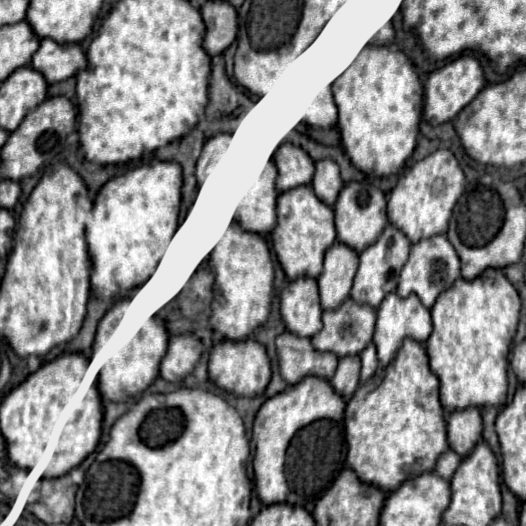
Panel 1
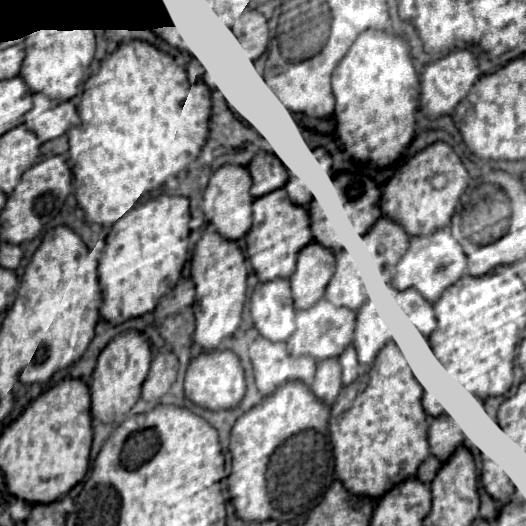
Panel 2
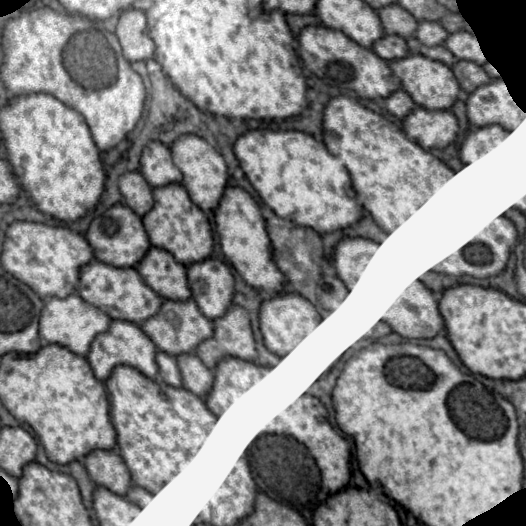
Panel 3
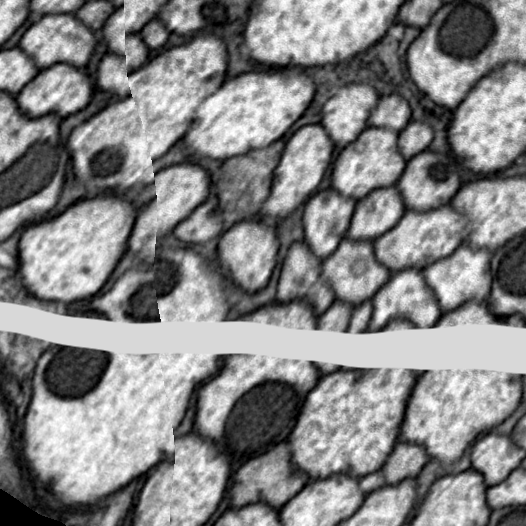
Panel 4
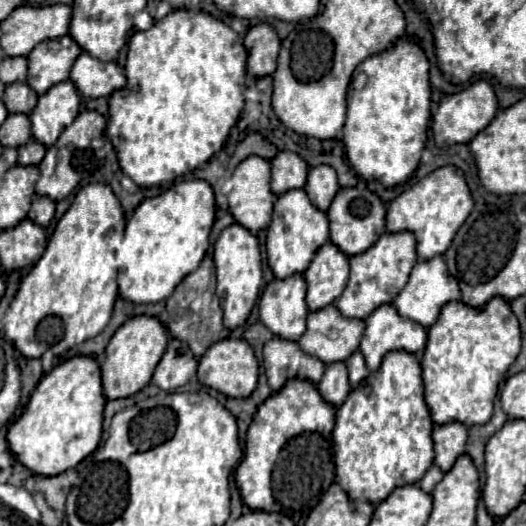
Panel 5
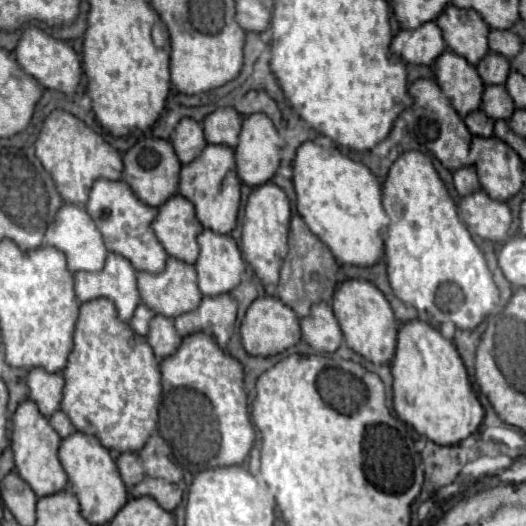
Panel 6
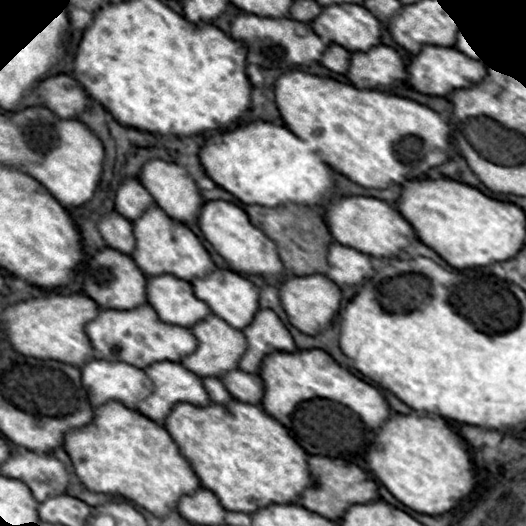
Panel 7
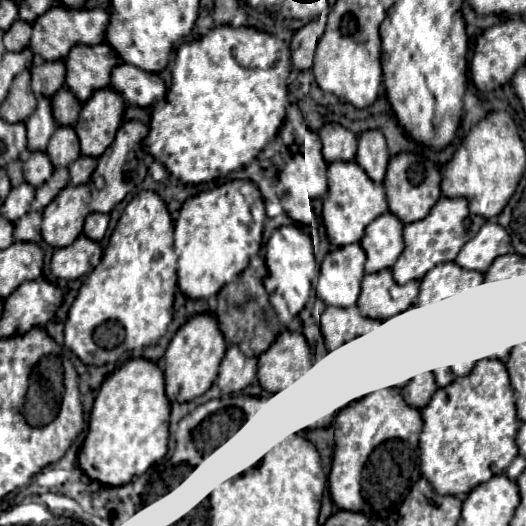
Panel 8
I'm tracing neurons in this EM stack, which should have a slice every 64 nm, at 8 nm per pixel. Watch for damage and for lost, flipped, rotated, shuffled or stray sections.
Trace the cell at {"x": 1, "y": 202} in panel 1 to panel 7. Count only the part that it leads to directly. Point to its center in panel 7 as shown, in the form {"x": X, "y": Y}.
{"x": 336, "y": 60}

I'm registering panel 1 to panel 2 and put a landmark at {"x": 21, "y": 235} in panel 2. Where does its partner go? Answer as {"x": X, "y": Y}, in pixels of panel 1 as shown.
{"x": 20, "y": 170}

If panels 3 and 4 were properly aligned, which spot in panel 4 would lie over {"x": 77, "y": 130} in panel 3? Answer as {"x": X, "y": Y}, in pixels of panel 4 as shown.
{"x": 476, "y": 96}

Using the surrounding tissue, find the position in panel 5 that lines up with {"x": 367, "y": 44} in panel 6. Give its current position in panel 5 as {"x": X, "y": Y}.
{"x": 148, "y": 77}

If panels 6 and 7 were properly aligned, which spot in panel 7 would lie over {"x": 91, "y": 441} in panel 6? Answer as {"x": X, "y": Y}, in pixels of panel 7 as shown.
{"x": 274, "y": 512}

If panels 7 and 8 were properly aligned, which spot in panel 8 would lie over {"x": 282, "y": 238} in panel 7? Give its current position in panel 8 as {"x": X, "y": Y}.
{"x": 260, "y": 305}

